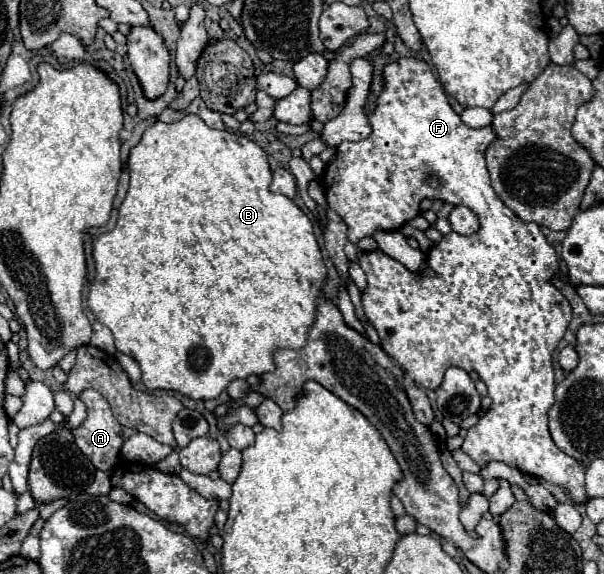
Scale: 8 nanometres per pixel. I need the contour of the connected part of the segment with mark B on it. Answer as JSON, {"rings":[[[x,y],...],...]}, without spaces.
{"rings":[[[187,115],[177,123],[155,123],[151,125],[139,145],[129,155],[129,191],[119,207],[119,219],[113,231],[99,235],[93,241],[95,259],[95,281],[91,285],[87,305],[91,313],[113,331],[117,351],[133,357],[143,373],[143,383],[148,391],[164,389],[177,391],[189,399],[217,399],[221,391],[233,379],[247,379],[249,375],[263,375],[275,369],[273,351],[279,347],[301,349],[307,343],[309,327],[315,321],[317,301],[327,279],[327,267],[323,261],[311,219],[285,195],[271,193],[271,168],[265,151],[249,137],[233,131],[217,131],[205,125],[197,115]]]}

